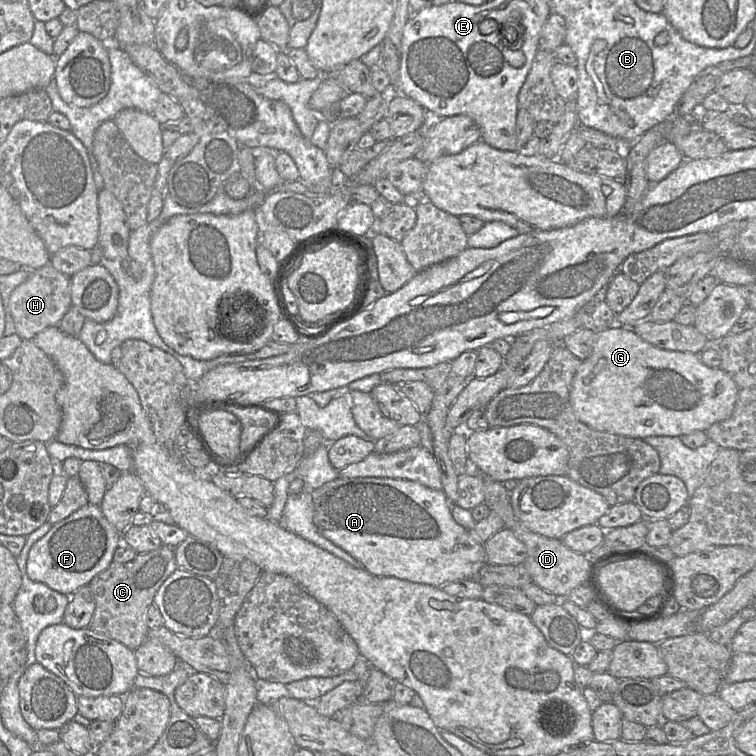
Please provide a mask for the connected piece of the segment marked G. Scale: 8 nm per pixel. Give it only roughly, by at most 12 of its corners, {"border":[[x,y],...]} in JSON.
{"border":[[630,327],[597,329],[578,420],[643,439],[728,419],[734,380]]}

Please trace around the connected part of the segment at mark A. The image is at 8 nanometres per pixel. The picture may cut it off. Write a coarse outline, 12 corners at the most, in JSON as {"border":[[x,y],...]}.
{"border":[[337,477],[319,533],[375,576],[473,579],[484,543],[443,489]]}

